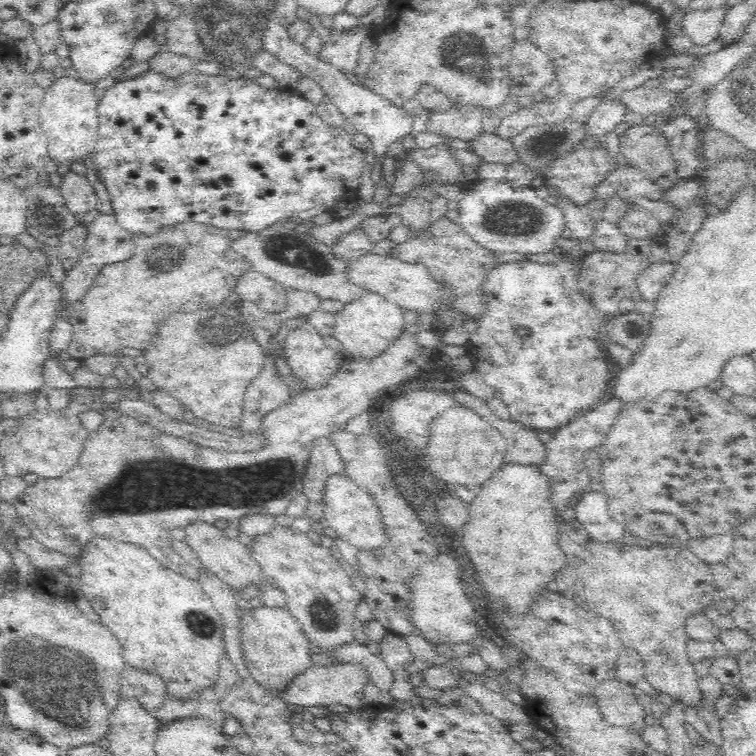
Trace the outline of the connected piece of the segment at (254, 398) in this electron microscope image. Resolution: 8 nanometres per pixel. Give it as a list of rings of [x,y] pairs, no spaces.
[[[268,358],[260,376],[256,376],[246,390],[242,426],[248,430],[260,430],[264,416],[286,404],[288,398],[286,384],[278,378],[274,364]]]

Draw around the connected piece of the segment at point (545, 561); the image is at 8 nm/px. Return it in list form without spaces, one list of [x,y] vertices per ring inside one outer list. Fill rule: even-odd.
[[[521,463],[504,464],[486,484],[482,484],[478,498],[467,504],[470,516],[459,534],[460,540],[470,560],[474,562],[480,578],[484,580],[488,592],[492,596],[498,596],[498,600],[492,600],[510,603],[514,611],[526,611],[530,598],[542,590],[542,585],[552,582],[552,574],[566,564],[566,556],[560,550],[561,546],[556,546],[559,544],[560,512],[555,502],[552,502],[552,492],[552,481],[541,471],[541,467]]]

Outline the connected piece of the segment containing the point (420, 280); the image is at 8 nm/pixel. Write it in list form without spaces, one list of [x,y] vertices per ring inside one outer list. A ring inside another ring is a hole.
[[[372,251],[360,254],[358,258],[346,260],[344,273],[348,277],[348,283],[364,289],[365,292],[381,294],[384,298],[402,306],[403,310],[425,311],[432,314],[436,300],[442,296],[440,283],[432,281],[424,265],[404,262],[391,254],[376,254]]]

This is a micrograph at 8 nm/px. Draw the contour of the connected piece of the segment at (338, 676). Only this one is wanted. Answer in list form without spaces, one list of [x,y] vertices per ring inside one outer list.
[[[312,665],[305,672],[294,675],[294,678],[288,680],[284,690],[277,692],[278,696],[289,706],[294,708],[307,708],[309,706],[332,706],[341,704],[348,706],[350,710],[360,709],[363,700],[357,697],[356,693],[363,690],[363,684],[366,682],[366,671],[361,665]]]

